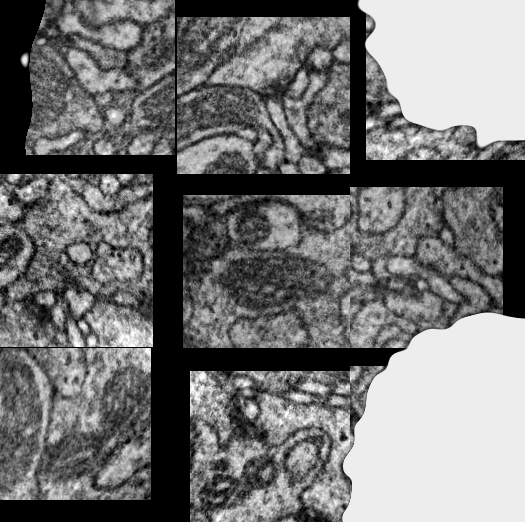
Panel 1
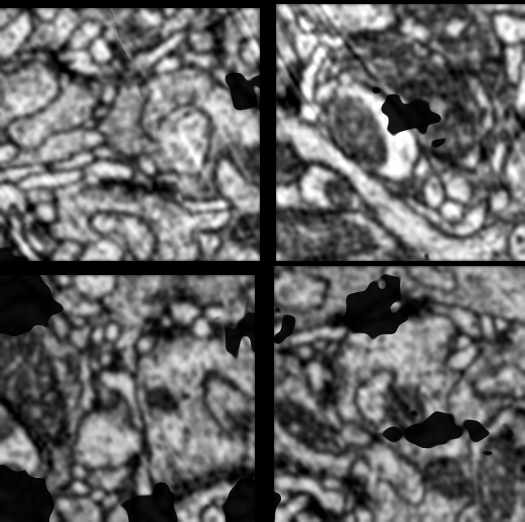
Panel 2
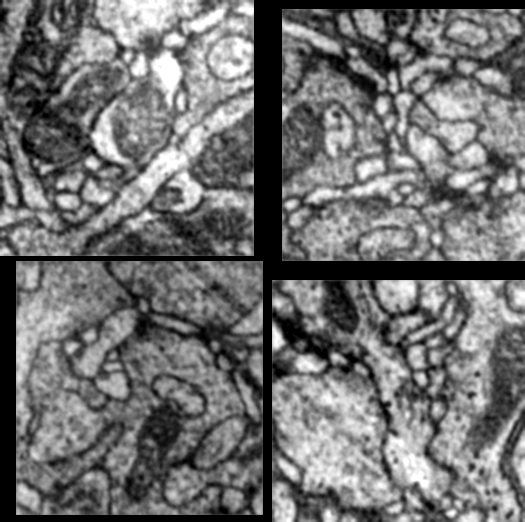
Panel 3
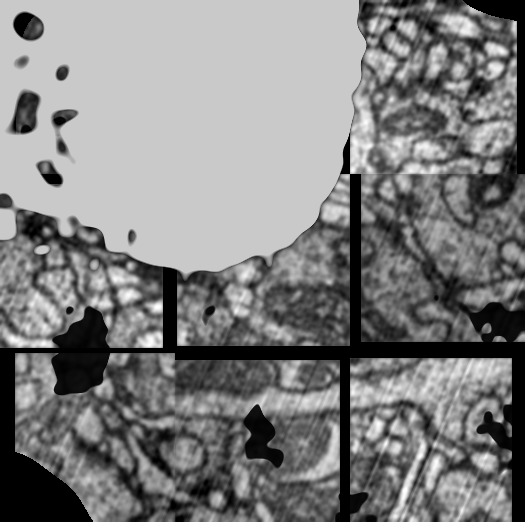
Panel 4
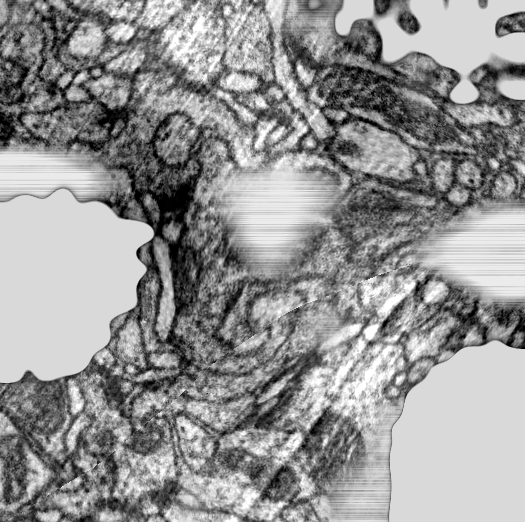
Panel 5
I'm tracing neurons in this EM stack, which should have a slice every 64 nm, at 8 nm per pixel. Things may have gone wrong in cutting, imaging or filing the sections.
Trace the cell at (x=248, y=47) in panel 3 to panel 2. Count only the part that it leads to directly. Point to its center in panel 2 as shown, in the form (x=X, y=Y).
(x=251, y=53)

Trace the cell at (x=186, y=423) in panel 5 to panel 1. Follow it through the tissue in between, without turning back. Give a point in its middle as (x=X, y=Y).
(x=299, y=461)

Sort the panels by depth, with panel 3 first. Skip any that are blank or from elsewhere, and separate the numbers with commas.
3, 4, 2, 1, 5

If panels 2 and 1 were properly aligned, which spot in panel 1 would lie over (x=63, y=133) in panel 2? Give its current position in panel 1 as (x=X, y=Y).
(x=460, y=245)

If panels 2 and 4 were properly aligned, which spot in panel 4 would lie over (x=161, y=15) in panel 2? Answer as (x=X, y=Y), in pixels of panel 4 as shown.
(x=97, y=440)

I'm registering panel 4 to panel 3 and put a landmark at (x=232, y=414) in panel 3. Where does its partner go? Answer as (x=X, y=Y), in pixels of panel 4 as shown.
(x=415, y=162)

